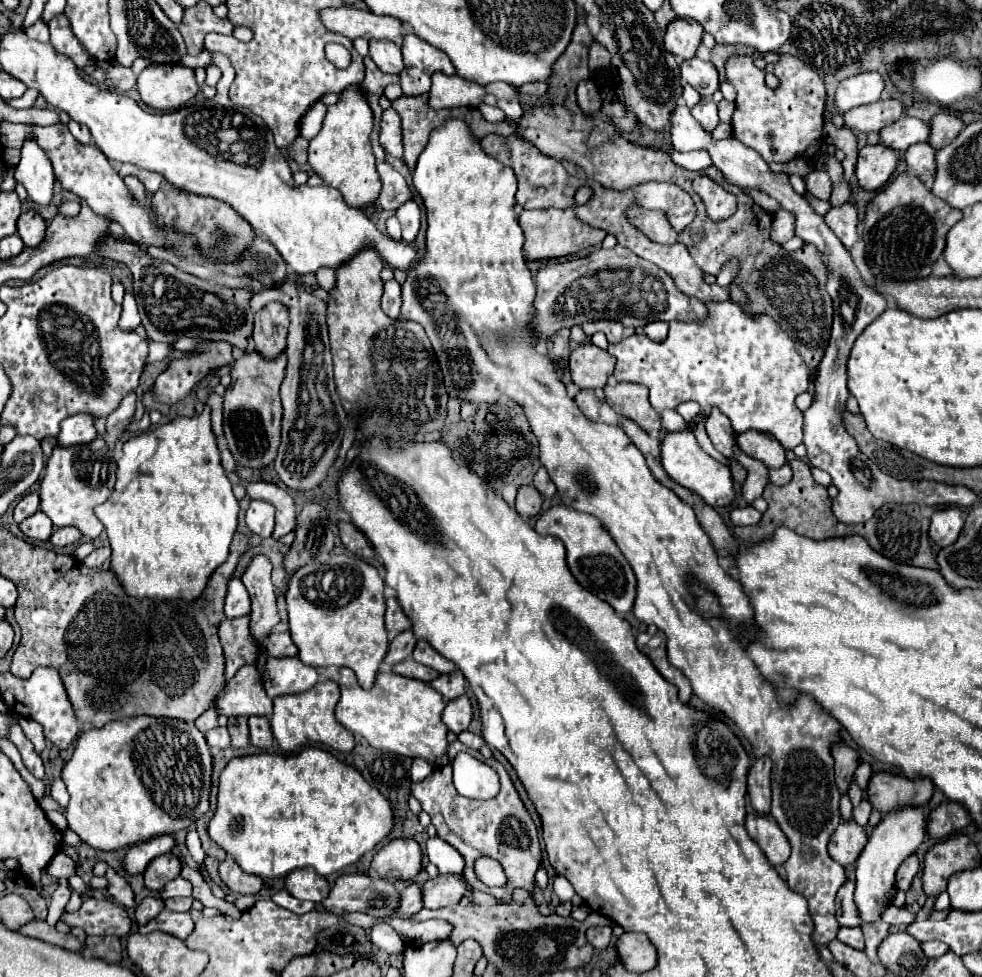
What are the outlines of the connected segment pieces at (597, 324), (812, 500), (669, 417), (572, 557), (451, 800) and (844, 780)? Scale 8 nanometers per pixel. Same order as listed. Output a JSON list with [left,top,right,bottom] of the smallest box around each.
[[582,321,634,343],[734,459,872,543],[662,409,686,431],[534,505,636,615],[412,741,542,903],[832,743,858,793]]

